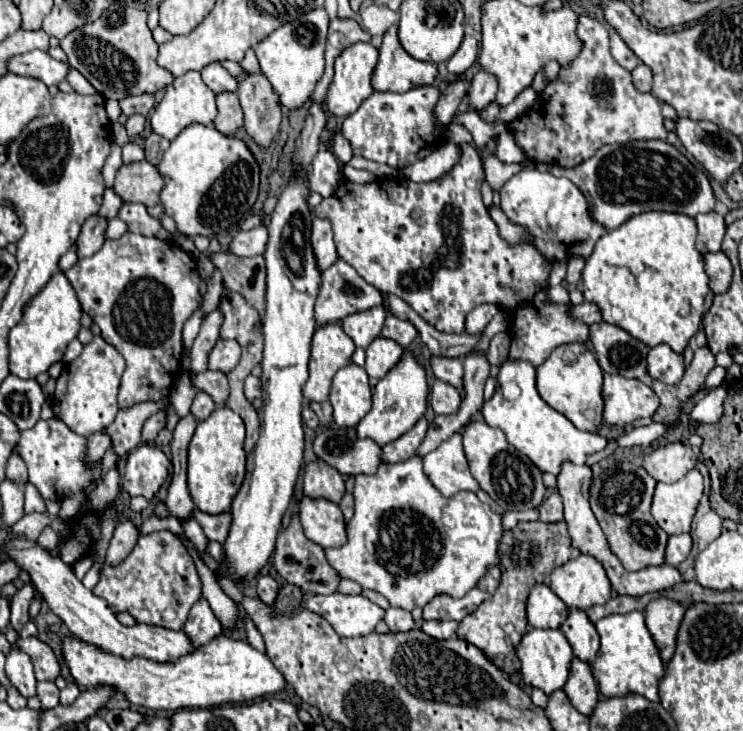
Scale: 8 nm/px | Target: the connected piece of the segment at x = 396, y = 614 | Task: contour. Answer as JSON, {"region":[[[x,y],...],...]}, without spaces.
{"region":[[[388,608],[384,620],[392,632],[406,632],[406,630],[414,628],[412,614],[408,610],[402,610],[402,608]]]}

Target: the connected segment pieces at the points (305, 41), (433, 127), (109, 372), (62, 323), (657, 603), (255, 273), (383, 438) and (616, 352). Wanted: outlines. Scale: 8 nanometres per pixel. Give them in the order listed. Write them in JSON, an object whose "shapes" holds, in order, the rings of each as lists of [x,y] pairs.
{"shapes":[[[[316,8],[308,14],[302,14],[294,22],[280,26],[258,44],[256,56],[260,60],[262,74],[272,84],[284,108],[294,110],[294,108],[304,106],[310,100],[318,80],[324,74],[326,32],[328,32],[328,14],[324,8]]],[[[416,86],[404,94],[372,92],[360,108],[344,118],[342,134],[352,144],[356,156],[388,164],[392,168],[406,168],[428,158],[436,148],[446,144],[446,126],[436,124],[434,108],[440,100],[436,86]]],[[[94,336],[94,340],[84,346],[82,354],[64,366],[60,378],[56,380],[56,392],[52,402],[54,416],[80,436],[92,436],[94,432],[112,424],[118,412],[116,396],[124,368],[126,364],[122,356],[118,356],[118,350],[110,348],[110,344],[106,344],[100,336]]],[[[56,272],[46,286],[32,296],[24,310],[22,320],[10,330],[10,372],[18,378],[36,378],[40,372],[46,372],[54,362],[64,358],[66,346],[76,338],[80,330],[82,308],[74,296],[74,288],[62,272]]],[[[658,598],[646,606],[646,626],[660,650],[664,662],[670,660],[676,646],[676,632],[686,608],[672,598]]],[[[228,252],[212,254],[214,264],[222,270],[224,286],[240,294],[260,316],[266,312],[266,262],[264,256],[234,256]]],[[[406,352],[404,358],[372,390],[372,408],[356,426],[358,438],[370,438],[378,446],[394,442],[422,418],[422,414],[426,412],[426,398],[428,398],[426,372],[414,360],[414,356]]],[[[598,322],[590,326],[590,342],[604,372],[646,380],[648,346],[632,338],[626,330],[608,322]]]]}

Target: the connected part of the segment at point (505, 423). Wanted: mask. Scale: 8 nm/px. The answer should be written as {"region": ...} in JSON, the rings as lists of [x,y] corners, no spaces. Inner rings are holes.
{"region":[[[506,360],[502,366],[500,366],[500,372],[498,372],[498,386],[496,386],[496,392],[490,400],[484,402],[482,406],[482,416],[484,420],[490,424],[490,426],[496,426],[500,430],[504,430],[508,442],[518,448],[522,454],[526,454],[542,472],[550,472],[554,476],[560,474],[562,470],[562,464],[564,462],[572,462],[572,464],[584,464],[588,460],[590,454],[596,454],[600,450],[604,450],[608,446],[608,438],[596,434],[596,432],[584,432],[584,430],[578,430],[564,414],[556,412],[554,408],[550,408],[538,394],[536,390],[536,372],[534,372],[534,366],[528,362],[528,360]]]}

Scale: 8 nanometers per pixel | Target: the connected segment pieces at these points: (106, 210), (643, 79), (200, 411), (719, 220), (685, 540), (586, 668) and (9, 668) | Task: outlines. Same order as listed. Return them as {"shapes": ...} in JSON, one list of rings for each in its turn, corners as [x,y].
{"shapes":[[[[106,190],[104,192],[104,202],[102,202],[102,208],[100,208],[100,218],[104,220],[114,220],[118,218],[118,212],[122,208],[122,200],[120,198],[112,198],[112,190]]],[[[640,64],[640,66],[632,72],[632,78],[634,78],[634,86],[636,86],[640,92],[650,92],[650,90],[652,90],[652,70],[650,70],[646,64]]],[[[198,392],[194,402],[192,402],[192,414],[194,414],[196,422],[204,422],[214,410],[216,410],[216,406],[214,406],[212,398],[208,394],[204,394],[204,392]]],[[[706,212],[696,216],[696,226],[698,226],[698,238],[696,238],[696,248],[700,254],[706,252],[718,252],[722,238],[726,234],[726,222],[724,216],[718,212]]],[[[680,534],[680,536],[670,536],[668,546],[666,546],[666,564],[676,566],[686,560],[692,548],[692,538],[690,534]]],[[[572,658],[570,664],[570,676],[568,682],[564,686],[566,696],[570,698],[570,702],[582,712],[582,714],[592,714],[596,702],[598,702],[598,684],[590,672],[590,664],[580,660],[580,658]]],[[[12,648],[12,652],[6,656],[6,676],[10,684],[24,696],[32,698],[36,696],[36,678],[32,662],[26,654]]]]}

